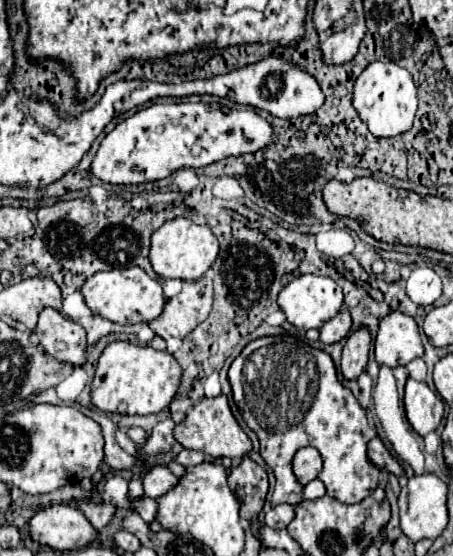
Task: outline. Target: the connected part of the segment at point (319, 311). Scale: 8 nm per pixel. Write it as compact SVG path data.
M300 275L292 279L288 285L282 287L278 293L278 305L286 313L288 323L292 323L298 329L318 329L328 319L332 319L340 307L342 307L342 291L340 285L336 285L332 279L322 275Z

